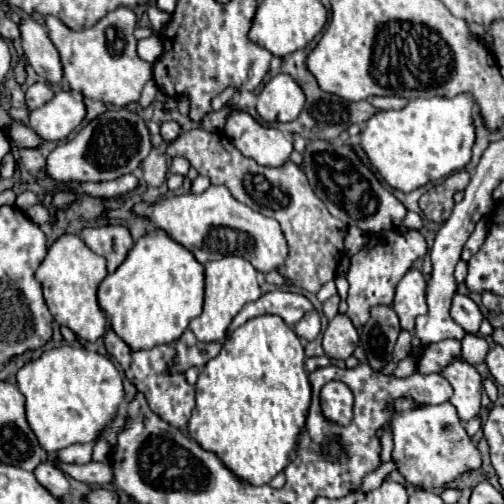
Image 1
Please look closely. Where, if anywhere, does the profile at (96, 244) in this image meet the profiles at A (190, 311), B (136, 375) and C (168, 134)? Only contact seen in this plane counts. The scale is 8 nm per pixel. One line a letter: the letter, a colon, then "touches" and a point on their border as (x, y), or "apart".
A: touches (123, 260)
B: apart
C: apart

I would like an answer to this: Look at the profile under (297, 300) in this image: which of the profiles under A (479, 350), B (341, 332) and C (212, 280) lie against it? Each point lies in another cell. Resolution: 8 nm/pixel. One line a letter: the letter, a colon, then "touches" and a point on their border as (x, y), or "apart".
A: apart
B: apart
C: touches (239, 311)

